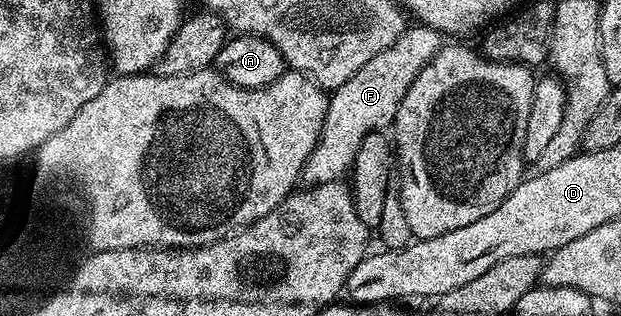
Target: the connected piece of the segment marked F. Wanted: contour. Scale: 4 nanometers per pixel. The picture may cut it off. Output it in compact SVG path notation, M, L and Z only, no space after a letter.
M419 23L409 24L404 34L394 39L386 51L378 51L378 55L363 67L358 67L346 83L331 90L320 138L304 164L302 181L305 186L341 180L351 170L358 147L362 147L362 139L371 133L387 130L387 125L389 128L395 122L398 107L406 91L410 91L410 83L414 83L418 71L434 59L440 48L442 35L437 29Z

